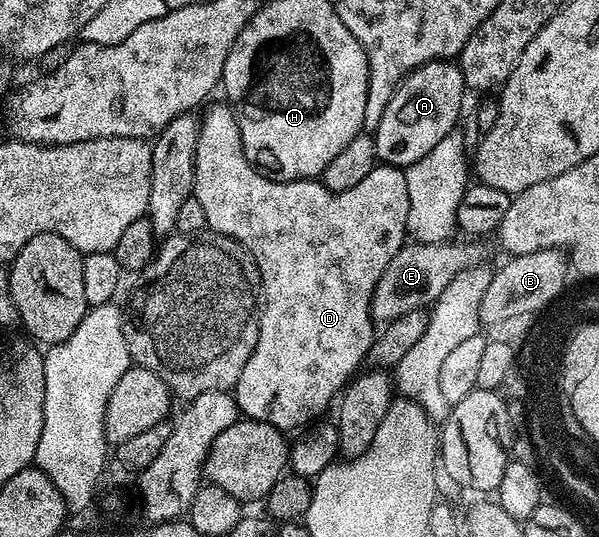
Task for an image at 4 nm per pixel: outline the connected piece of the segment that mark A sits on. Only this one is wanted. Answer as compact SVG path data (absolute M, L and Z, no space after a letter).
M452 60L428 62L410 71L390 96L382 120L374 131L376 156L381 163L407 168L413 166L446 132L457 129L466 87L459 65Z

